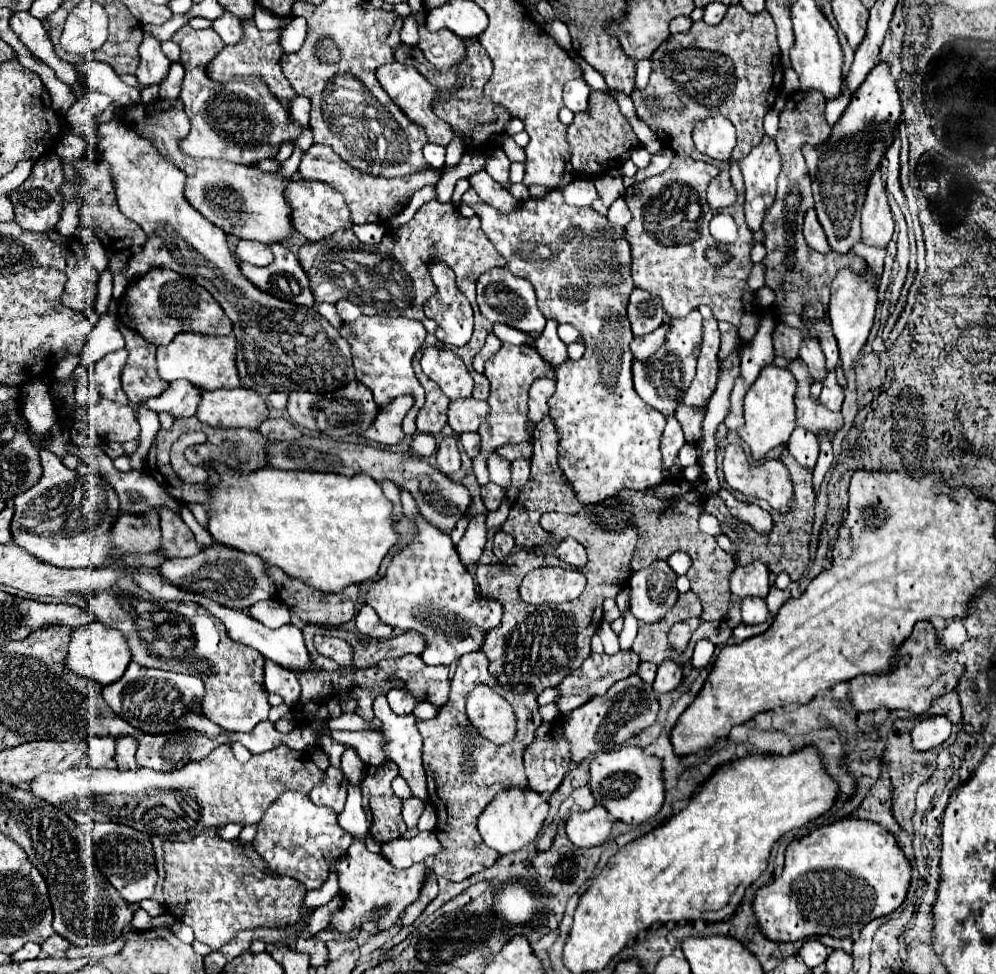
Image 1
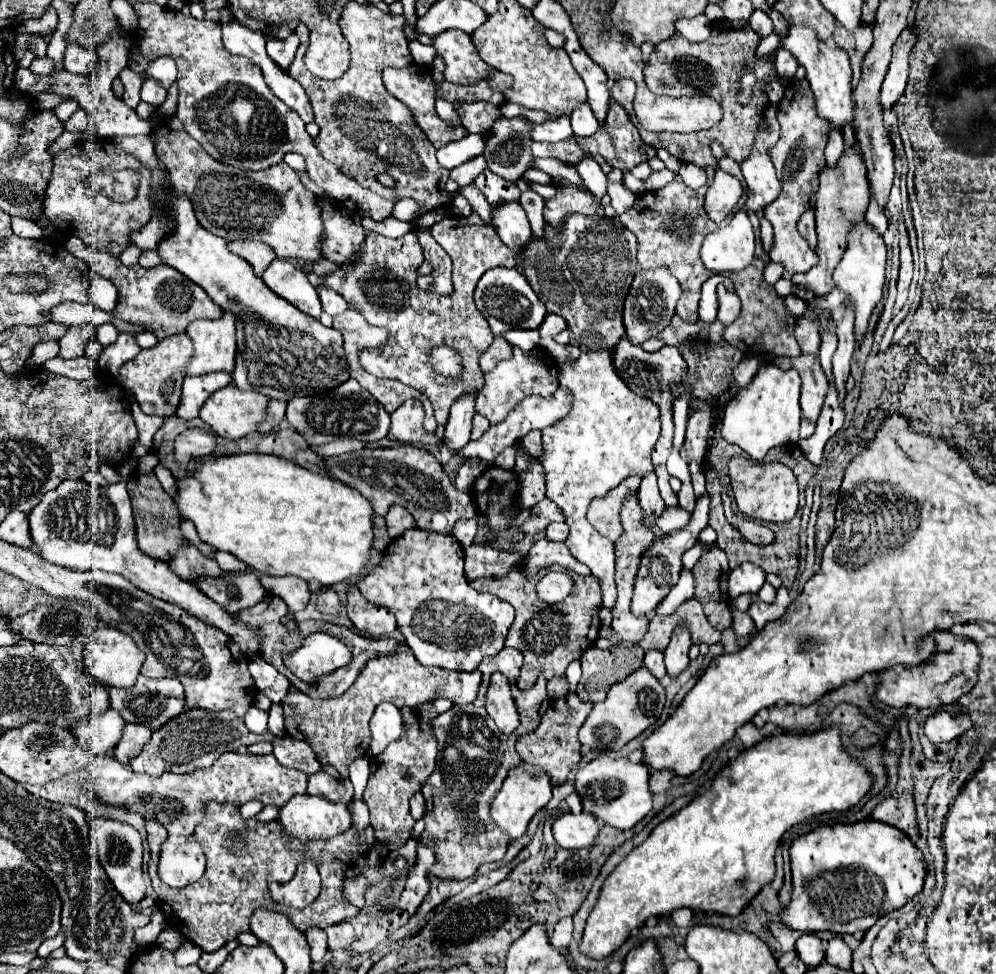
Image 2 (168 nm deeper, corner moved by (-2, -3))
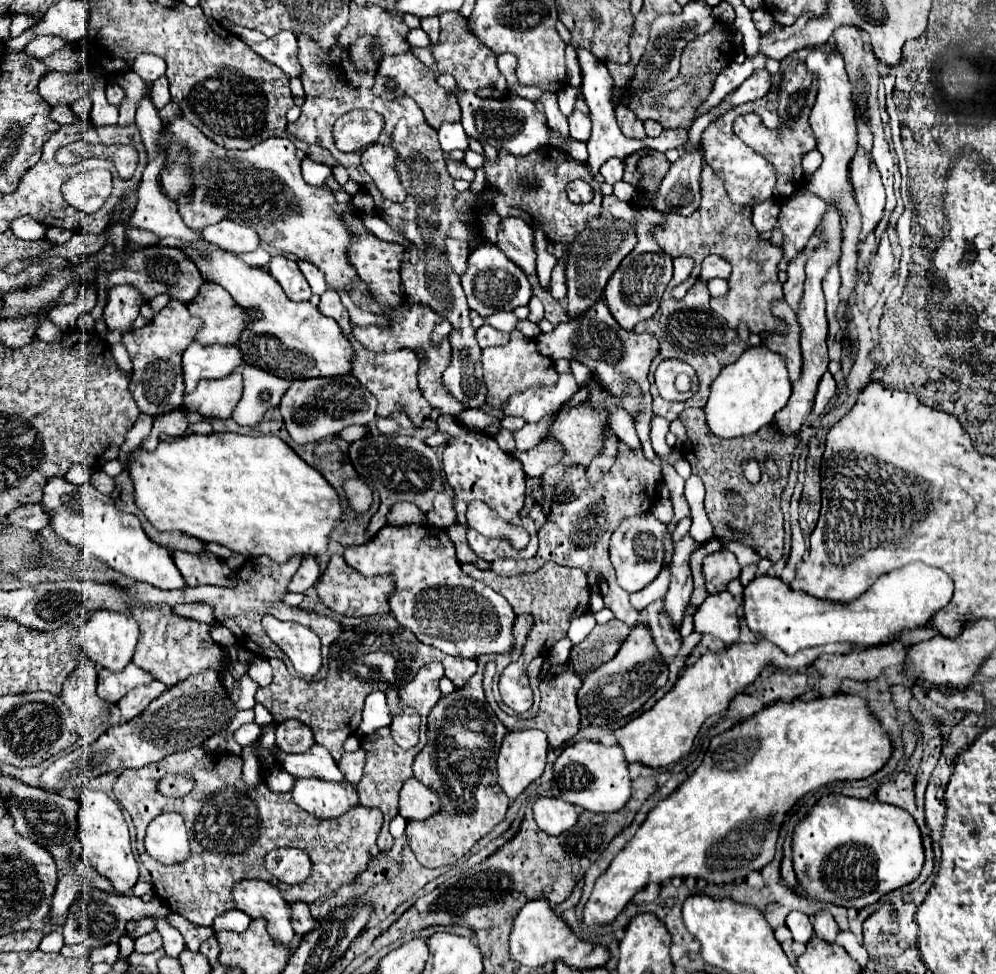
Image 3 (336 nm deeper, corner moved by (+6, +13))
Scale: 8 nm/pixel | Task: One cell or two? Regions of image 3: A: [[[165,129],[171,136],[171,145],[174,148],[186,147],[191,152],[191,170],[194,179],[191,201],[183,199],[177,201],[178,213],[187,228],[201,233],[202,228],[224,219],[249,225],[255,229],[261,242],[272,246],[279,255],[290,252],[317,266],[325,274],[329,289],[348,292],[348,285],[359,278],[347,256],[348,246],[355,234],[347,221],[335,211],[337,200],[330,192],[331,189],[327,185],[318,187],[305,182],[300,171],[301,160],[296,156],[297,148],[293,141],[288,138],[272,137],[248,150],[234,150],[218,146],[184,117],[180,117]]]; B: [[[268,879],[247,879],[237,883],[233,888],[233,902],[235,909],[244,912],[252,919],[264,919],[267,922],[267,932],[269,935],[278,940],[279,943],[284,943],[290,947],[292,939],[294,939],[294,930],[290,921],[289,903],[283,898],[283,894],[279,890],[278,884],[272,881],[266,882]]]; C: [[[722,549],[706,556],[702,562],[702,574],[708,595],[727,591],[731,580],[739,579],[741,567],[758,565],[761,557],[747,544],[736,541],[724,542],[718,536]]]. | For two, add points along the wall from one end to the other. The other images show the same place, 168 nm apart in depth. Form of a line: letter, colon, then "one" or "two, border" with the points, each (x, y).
A: one
B: one
C: two, border (722, 548), (728, 549), (741, 566)

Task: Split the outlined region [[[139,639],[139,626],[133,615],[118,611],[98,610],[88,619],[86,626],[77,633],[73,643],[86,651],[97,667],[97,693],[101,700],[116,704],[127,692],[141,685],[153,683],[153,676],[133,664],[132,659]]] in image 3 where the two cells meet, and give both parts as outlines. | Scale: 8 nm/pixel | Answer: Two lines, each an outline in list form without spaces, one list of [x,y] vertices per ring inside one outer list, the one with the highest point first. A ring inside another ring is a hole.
[[[98,610],[88,619],[86,626],[77,633],[73,643],[86,651],[98,668],[110,672],[122,672],[127,664],[132,662],[139,639],[139,626],[133,615],[122,614],[118,611]]]
[[[130,662],[122,672],[110,672],[98,668],[97,671],[97,693],[101,700],[109,704],[116,704],[124,698],[127,692],[133,691],[133,688],[141,685],[153,683],[153,676]]]

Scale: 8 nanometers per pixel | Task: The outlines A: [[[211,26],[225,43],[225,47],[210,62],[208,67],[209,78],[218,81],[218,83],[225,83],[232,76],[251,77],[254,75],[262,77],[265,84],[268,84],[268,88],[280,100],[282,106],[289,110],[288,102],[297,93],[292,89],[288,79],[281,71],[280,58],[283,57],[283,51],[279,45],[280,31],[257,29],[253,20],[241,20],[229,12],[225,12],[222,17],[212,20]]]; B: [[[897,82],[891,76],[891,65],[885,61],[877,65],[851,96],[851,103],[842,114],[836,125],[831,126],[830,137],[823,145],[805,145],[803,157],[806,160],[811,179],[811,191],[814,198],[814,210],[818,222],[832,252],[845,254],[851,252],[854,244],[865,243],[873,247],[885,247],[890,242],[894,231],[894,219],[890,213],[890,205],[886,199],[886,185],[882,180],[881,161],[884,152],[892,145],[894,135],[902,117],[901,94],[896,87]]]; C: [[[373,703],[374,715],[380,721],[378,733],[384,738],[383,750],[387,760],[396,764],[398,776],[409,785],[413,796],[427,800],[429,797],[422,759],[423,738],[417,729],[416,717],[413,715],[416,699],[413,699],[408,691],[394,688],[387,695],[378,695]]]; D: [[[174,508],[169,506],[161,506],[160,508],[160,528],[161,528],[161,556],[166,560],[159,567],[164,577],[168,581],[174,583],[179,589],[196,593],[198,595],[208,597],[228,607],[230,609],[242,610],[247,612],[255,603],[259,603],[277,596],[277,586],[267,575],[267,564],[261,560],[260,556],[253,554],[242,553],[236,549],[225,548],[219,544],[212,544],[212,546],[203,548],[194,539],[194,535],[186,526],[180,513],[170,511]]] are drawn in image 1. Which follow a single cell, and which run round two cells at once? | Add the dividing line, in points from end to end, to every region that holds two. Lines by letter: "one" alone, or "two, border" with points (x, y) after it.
A: two, border (243, 20), (243, 34), (240, 42), (225, 46)
B: two, border (880, 168), (867, 180), (860, 212), (861, 242)
C: two, border (387, 695), (387, 702), (394, 711), (412, 714)
D: two, border (202, 547), (198, 553), (192, 556), (174, 557), (166, 560)

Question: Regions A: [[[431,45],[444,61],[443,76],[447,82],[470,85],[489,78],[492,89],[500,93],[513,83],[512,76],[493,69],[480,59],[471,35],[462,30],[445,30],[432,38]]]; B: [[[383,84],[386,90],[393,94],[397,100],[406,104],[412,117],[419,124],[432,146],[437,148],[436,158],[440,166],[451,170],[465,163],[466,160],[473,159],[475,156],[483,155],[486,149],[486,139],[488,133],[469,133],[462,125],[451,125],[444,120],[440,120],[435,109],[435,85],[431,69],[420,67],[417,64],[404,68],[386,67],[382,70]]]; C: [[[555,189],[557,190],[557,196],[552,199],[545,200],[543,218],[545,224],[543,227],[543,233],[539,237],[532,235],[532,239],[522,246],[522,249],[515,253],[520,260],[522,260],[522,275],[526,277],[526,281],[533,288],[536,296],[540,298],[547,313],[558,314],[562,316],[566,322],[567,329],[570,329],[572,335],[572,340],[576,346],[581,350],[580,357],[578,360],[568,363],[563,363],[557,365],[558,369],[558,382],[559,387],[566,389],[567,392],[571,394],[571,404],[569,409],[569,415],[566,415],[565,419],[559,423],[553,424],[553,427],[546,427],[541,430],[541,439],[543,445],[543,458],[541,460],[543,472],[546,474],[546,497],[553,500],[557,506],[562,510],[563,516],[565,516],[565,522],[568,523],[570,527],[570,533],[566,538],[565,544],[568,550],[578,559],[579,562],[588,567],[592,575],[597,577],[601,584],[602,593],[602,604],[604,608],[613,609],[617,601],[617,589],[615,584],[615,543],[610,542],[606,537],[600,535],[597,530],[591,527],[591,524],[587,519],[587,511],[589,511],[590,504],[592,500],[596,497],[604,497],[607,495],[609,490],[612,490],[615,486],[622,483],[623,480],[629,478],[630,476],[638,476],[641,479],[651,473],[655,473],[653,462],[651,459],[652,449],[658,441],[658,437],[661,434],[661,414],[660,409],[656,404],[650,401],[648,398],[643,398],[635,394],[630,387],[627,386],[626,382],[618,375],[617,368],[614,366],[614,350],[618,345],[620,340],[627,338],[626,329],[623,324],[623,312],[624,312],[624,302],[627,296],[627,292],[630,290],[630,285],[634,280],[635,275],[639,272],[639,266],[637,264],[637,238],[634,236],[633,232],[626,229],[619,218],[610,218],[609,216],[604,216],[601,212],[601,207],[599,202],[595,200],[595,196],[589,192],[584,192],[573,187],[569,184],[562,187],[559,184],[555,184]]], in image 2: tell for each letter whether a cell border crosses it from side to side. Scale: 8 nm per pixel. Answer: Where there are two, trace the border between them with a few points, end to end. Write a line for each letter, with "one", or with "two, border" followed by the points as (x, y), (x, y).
A: one
B: two, border (468, 134), (449, 141), (437, 149)
C: two, border (599, 213), (588, 215), (573, 212), (556, 225), (545, 223)

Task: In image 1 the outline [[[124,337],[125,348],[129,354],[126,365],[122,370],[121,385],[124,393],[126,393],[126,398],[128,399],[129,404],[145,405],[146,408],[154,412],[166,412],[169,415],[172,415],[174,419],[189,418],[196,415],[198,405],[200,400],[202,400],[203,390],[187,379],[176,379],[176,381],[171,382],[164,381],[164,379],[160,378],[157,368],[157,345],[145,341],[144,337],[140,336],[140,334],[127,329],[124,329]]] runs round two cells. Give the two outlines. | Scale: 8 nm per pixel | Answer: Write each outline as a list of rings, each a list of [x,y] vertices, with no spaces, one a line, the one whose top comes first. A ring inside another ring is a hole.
[[[124,329],[124,337],[129,354],[122,370],[121,385],[129,404],[144,405],[147,399],[164,393],[169,382],[160,378],[158,373],[157,345],[127,329]]]
[[[187,379],[169,382],[169,387],[158,397],[147,399],[145,407],[154,412],[166,412],[174,419],[196,415],[203,390]]]

